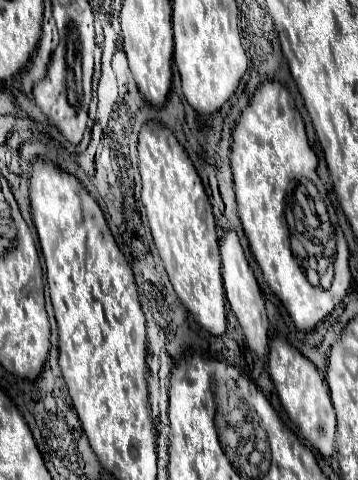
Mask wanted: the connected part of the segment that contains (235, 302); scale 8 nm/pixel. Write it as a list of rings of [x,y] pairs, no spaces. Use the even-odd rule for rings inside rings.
[[[226,230],[222,234],[220,240],[220,256],[222,256],[222,278],[224,278],[224,290],[226,290],[226,298],[230,302],[230,308],[234,310],[250,350],[254,350],[258,356],[266,354],[268,348],[268,318],[266,318],[266,308],[264,308],[264,300],[262,300],[262,292],[260,286],[256,282],[256,276],[244,256],[242,244],[238,240],[236,230]]]

